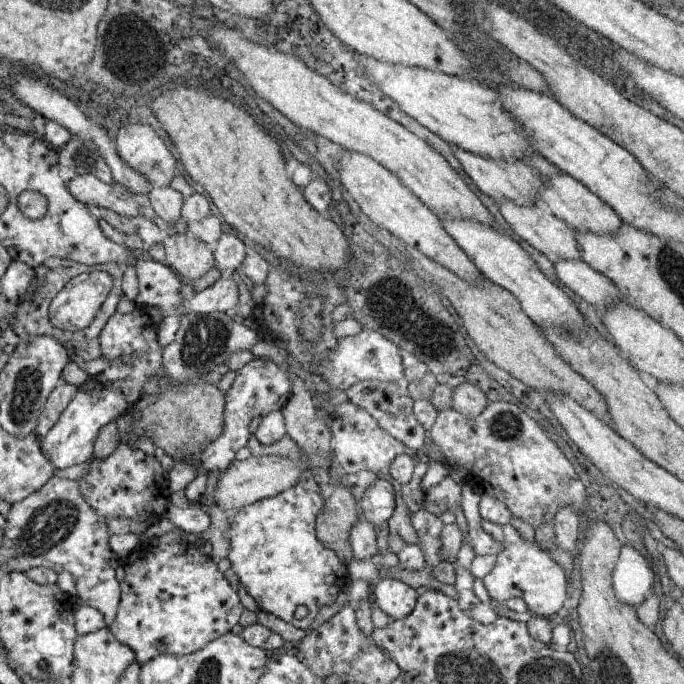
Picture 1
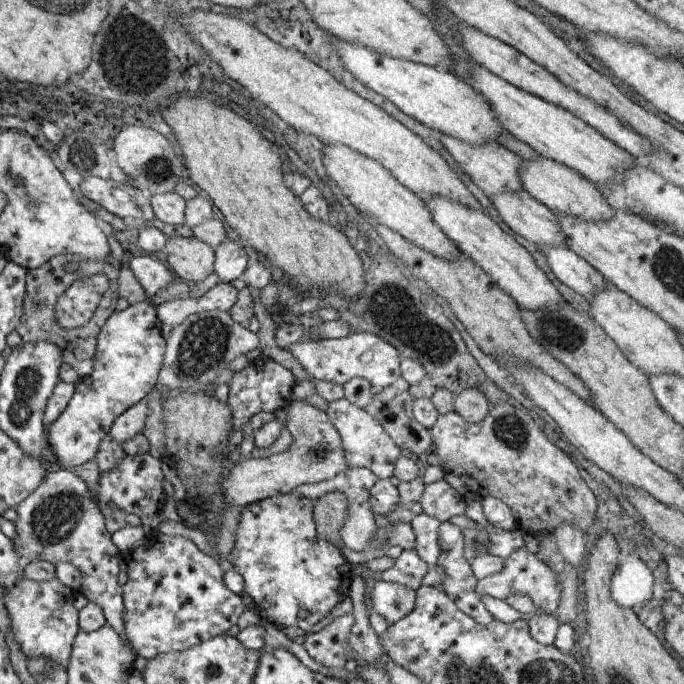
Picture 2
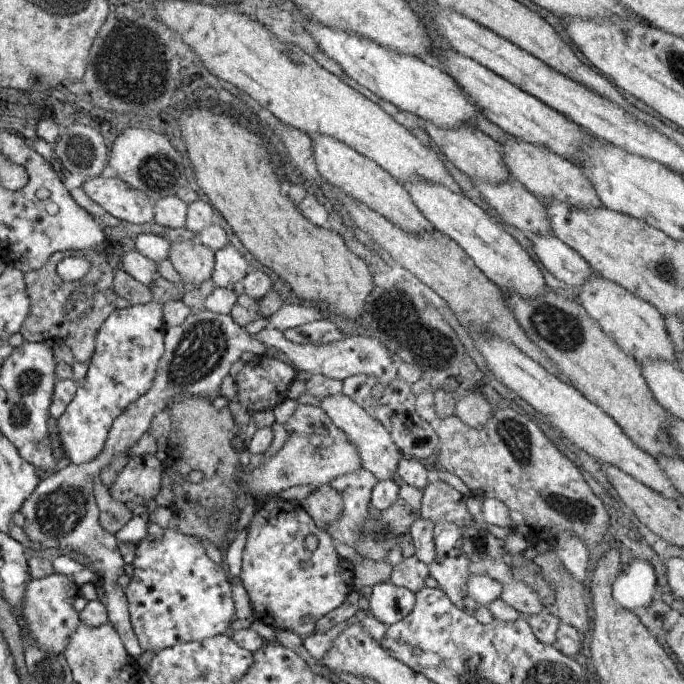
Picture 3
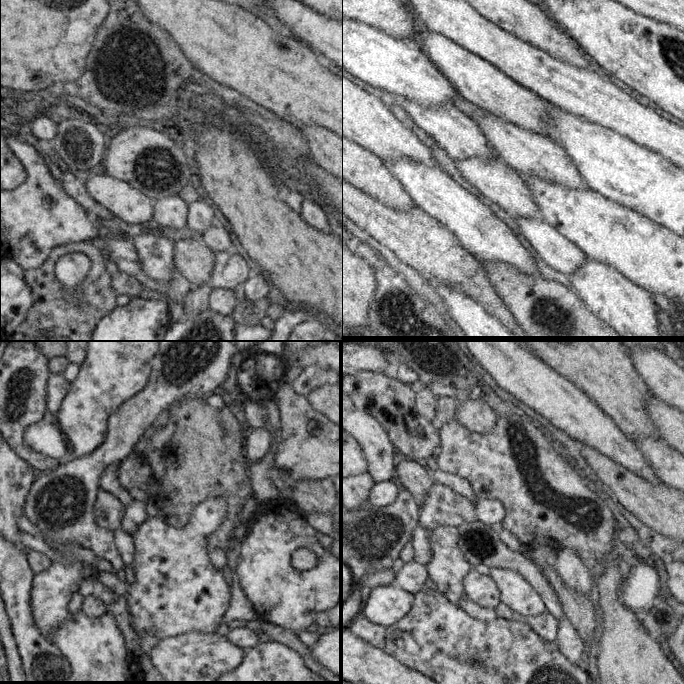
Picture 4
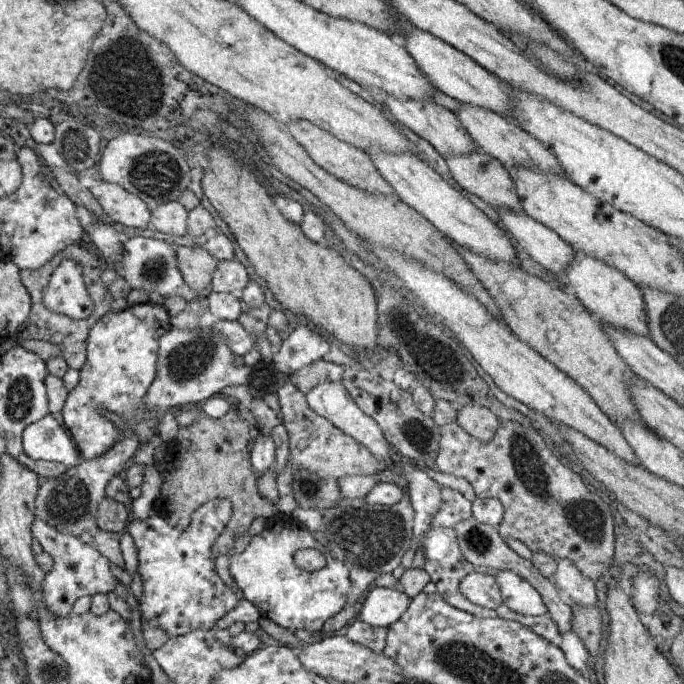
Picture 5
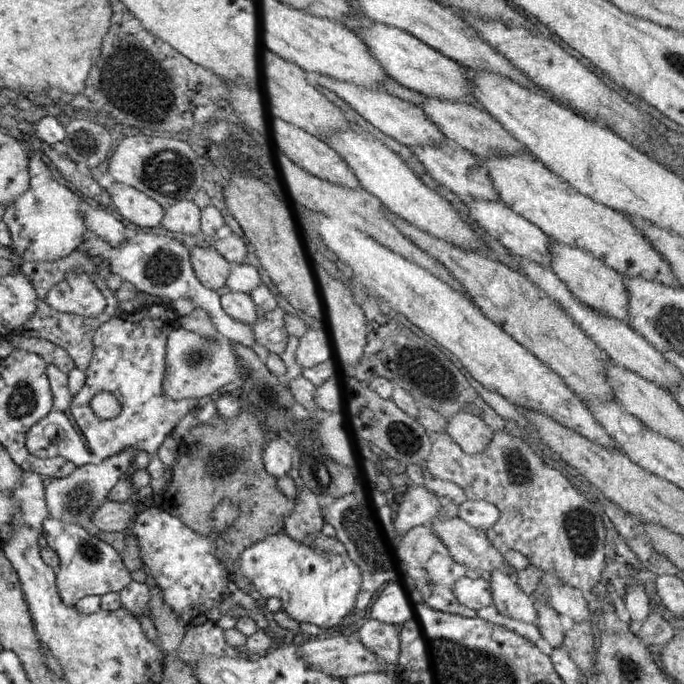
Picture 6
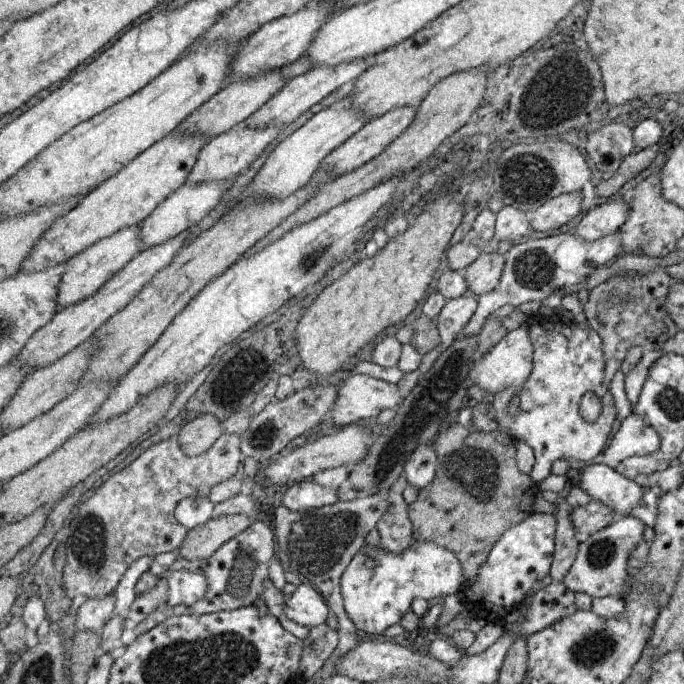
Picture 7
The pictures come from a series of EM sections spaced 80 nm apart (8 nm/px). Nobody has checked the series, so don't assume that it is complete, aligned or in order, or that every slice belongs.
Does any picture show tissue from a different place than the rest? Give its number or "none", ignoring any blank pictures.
none

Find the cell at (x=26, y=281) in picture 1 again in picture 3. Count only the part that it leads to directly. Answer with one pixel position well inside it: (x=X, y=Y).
(x=8, y=304)

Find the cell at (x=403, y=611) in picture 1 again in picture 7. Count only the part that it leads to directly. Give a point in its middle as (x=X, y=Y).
(x=305, y=607)

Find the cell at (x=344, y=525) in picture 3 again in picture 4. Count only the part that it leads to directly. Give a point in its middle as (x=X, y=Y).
(x=354, y=490)

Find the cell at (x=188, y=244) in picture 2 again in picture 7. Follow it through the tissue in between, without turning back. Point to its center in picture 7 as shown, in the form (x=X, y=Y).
(x=482, y=274)

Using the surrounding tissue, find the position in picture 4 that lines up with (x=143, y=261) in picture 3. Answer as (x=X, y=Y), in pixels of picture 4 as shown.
(x=144, y=258)

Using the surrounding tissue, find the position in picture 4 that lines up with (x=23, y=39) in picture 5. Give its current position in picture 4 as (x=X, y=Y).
(x=24, y=36)

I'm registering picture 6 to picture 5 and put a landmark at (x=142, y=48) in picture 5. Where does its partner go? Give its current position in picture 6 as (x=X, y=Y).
(x=153, y=46)

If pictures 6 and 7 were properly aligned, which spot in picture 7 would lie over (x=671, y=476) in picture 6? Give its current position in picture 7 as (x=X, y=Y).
(x=6, y=475)

